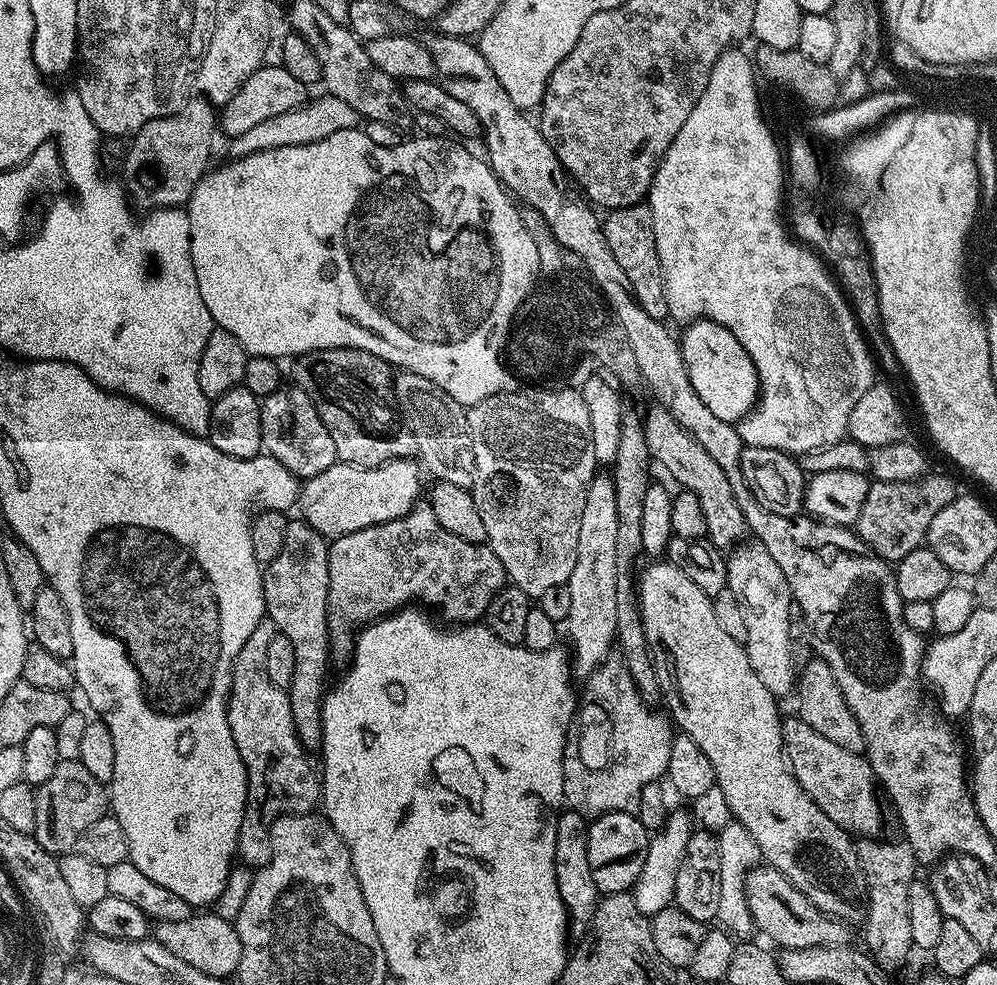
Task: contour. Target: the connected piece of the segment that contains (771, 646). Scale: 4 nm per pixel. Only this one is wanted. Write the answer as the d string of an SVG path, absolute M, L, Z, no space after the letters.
M755 538L733 547L726 559L727 591L738 598L738 606L742 606L742 614L746 614L744 648L748 651L750 666L754 666L754 674L762 678L762 686L766 686L772 696L783 698L791 692L793 695L794 685L798 680L798 672L792 662L790 638L790 610L794 607L794 601L786 582L786 574L782 574L778 562L770 558L770 550L766 550L766 546L762 546Z

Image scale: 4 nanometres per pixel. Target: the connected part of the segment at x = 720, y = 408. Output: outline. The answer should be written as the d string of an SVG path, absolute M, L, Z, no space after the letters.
M694 320L679 333L682 358L686 362L686 374L690 374L690 386L694 386L694 394L706 402L717 418L722 422L736 424L747 416L756 406L760 395L760 383L754 362L750 362L750 354L726 330L726 326L718 326L718 322Z

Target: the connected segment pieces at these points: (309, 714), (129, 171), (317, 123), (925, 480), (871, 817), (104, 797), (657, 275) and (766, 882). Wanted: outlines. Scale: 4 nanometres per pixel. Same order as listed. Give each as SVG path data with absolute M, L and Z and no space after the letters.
M299 518L289 519L288 529L286 530L286 539L282 541L282 550L278 554L278 558L274 558L274 562L270 562L263 569L264 577L264 610L267 619L274 622L277 633L286 638L290 638L290 642L294 645L294 679L291 680L290 686L286 689L290 698L290 714L294 718L294 726L301 744L305 749L314 750L320 748L320 740L322 739L322 706L324 705L324 693L326 691L326 683L324 679L328 676L328 664L330 665L330 645L328 642L328 586L330 584L330 572L328 570L328 545L329 541L322 534L318 534L318 530L314 530L304 520Z
M193 98L174 114L146 122L146 126L142 126L131 137L132 145L128 144L123 153L124 180L122 179L122 184L127 195L135 203L137 200L144 210L179 208L187 205L194 186L198 186L200 177L209 171L208 159L212 156L212 139L215 136L218 136L218 112L213 104L203 98Z
M327 94L309 99L302 106L294 110L286 110L286 114L277 114L274 118L266 118L260 125L246 130L246 134L238 134L231 137L228 148L228 156L239 158L249 156L262 150L278 150L278 146L306 146L310 142L322 142L322 138L330 138L338 130L350 130L361 123L360 113L354 110L342 98L336 98Z
M925 474L906 482L878 480L869 483L866 502L862 502L862 510L856 519L854 531L860 540L883 560L899 562L906 558L906 554L910 554L910 550L925 543L930 522L934 522L934 514L938 514L942 506L950 506L956 495L958 488L948 476Z
M796 714L781 723L780 733L784 739L786 763L793 778L820 807L822 814L826 814L826 818L830 818L849 834L860 838L879 837L880 827L884 824L884 812L880 809L882 796L878 791L878 781L872 775L867 755L842 750L838 742L822 738L818 730L811 728Z
M61 760L54 774L36 788L36 841L53 854L71 852L84 831L105 816L109 808L110 796L101 780L94 778L79 760Z
M647 203L611 209L603 217L602 227L606 234L606 246L610 246L618 266L622 266L622 274L626 274L626 282L630 282L630 290L638 306L642 306L642 310L646 310L650 318L667 321L669 314L666 306L666 282L662 278L662 266L658 262L658 246L654 242L654 222Z
M771 866L751 868L744 889L753 925L759 931L761 928L774 943L780 944L781 949L830 947L849 943L849 925L818 910L818 906L814 906L814 902L810 902L810 898L806 898L802 890L795 888L777 868Z

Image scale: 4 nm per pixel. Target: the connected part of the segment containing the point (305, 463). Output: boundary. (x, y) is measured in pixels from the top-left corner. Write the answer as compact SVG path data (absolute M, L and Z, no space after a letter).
M281 386L274 390L274 394L263 397L260 413L263 451L282 462L282 466L286 466L290 474L305 481L314 474L322 474L322 470L337 463L334 438L330 438L326 422L318 418L318 410L314 410L314 402L310 402L306 390L295 386Z

